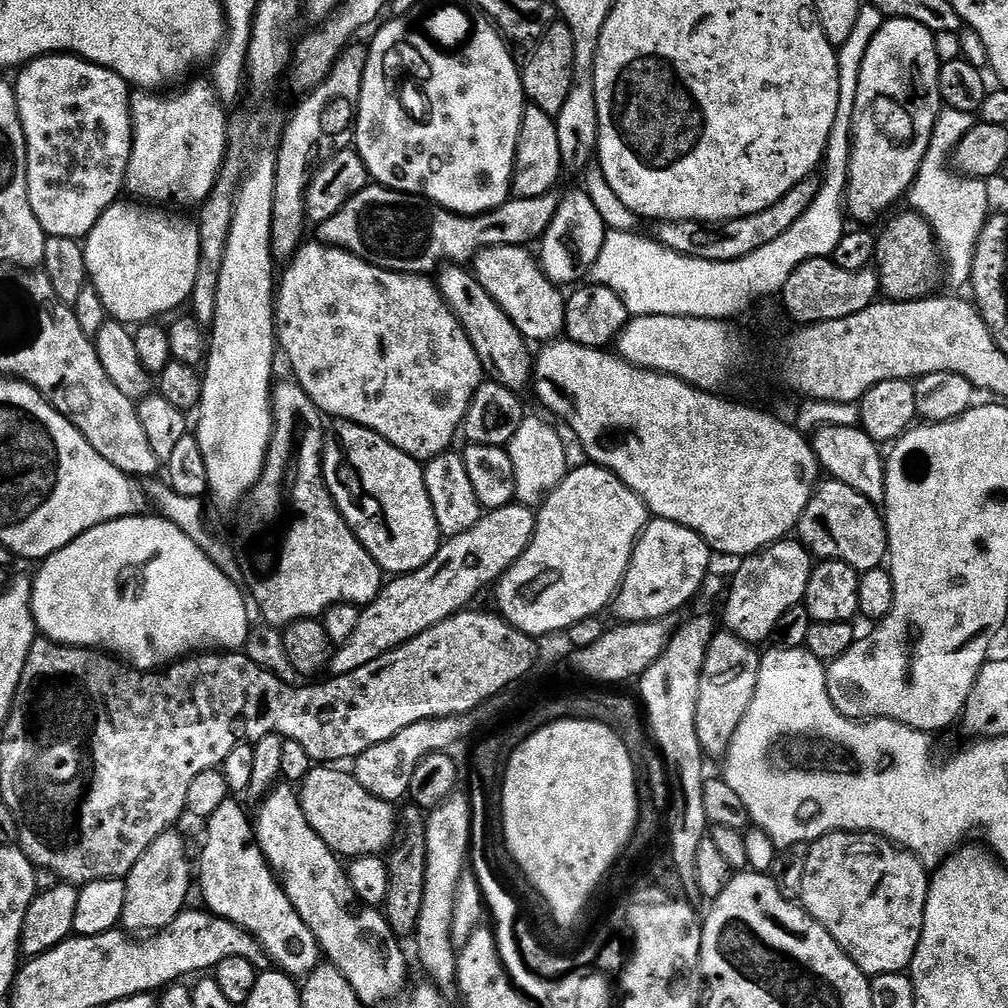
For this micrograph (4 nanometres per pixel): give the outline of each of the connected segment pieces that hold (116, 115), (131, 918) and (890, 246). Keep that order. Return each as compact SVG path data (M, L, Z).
M49 54L30 60L14 80L16 106L28 139L28 193L34 214L49 236L83 241L98 218L121 199L132 153L134 112L128 101L130 85L117 72L75 54Z
M179 831L164 832L159 838L155 839L146 854L135 864L134 870L128 873L125 884L127 885L127 902L123 908L123 918L121 925L125 931L132 934L136 932L159 932L168 928L173 920L180 916L185 909L185 904L190 890L190 864L188 862L188 852L183 838L178 834Z
M905 210L888 224L888 229L878 236L876 245L878 271L881 275L882 292L888 298L916 298L936 272L938 245L932 227L918 212Z

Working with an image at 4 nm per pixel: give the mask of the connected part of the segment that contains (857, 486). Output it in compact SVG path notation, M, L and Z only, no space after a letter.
M830 426L822 428L819 432L811 437L810 443L812 449L816 452L819 463L822 465L823 471L827 473L833 480L841 480L846 486L850 486L854 490L858 490L858 494L862 494L871 504L880 506L885 503L886 484L888 478L888 470L886 467L886 456L882 451L881 445L874 439L869 432L865 432L860 426Z

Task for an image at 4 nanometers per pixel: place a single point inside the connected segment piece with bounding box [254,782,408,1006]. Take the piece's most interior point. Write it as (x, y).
(356, 938)

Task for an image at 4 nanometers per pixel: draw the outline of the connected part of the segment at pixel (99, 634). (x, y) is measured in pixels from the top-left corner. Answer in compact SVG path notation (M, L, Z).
M163 515L124 516L120 520L111 520L99 524L83 532L78 539L70 542L62 550L48 557L39 565L40 573L32 584L32 617L36 619L36 627L41 637L63 644L70 648L95 648L109 654L115 654L119 659L129 663L133 668L142 672L163 669L165 666L183 660L193 654L203 653L205 650L240 650L247 645L250 623L248 624L248 604L244 601L241 589L203 550L194 543L180 528L179 524L165 518Z

